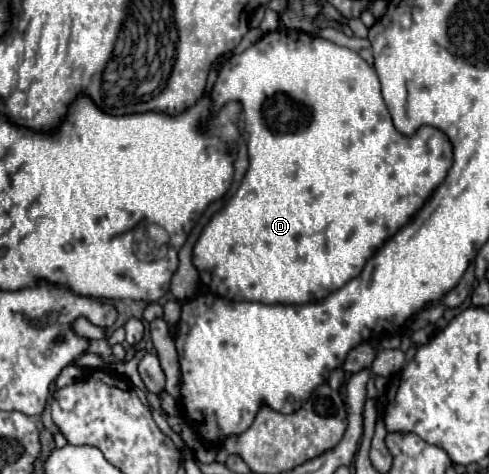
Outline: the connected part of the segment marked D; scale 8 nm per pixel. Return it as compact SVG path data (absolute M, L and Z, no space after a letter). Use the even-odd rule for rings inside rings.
M287 29L287 31L273 31L265 33L257 43L253 43L249 49L245 49L239 55L233 55L227 59L227 63L221 67L219 77L210 92L211 112L216 115L225 103L239 101L243 107L245 117L245 131L249 133L249 169L237 189L237 193L231 197L231 201L213 215L213 219L203 229L199 241L193 249L193 265L199 271L201 283L215 295L231 301L259 301L259 303L283 303L283 305L301 305L311 301L321 301L329 293L343 287L349 279L357 277L365 265L365 261L383 245L391 235L395 235L405 223L413 219L413 215L423 207L423 203L429 199L429 195L443 183L451 161L451 143L447 137L433 127L421 127L413 137L401 135L391 121L391 115L385 107L385 101L381 97L381 83L373 67L369 67L359 53L353 53L347 47L339 47L331 41L325 41L317 35Z

